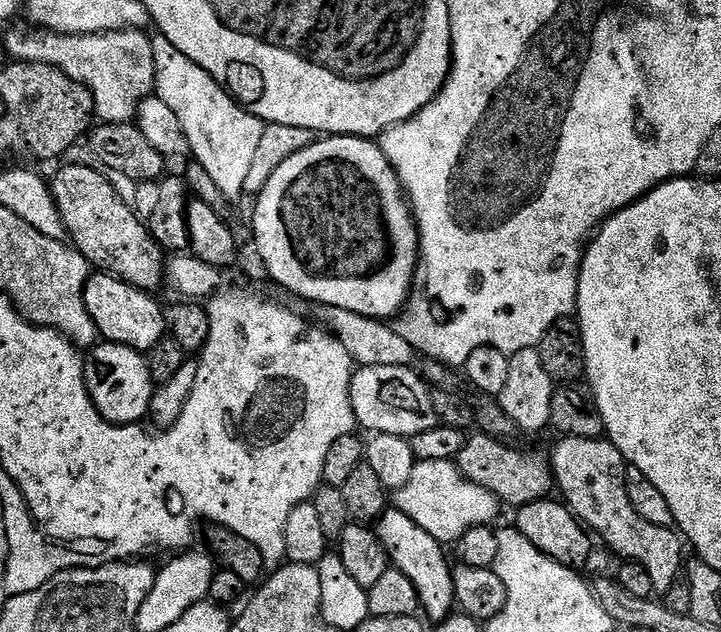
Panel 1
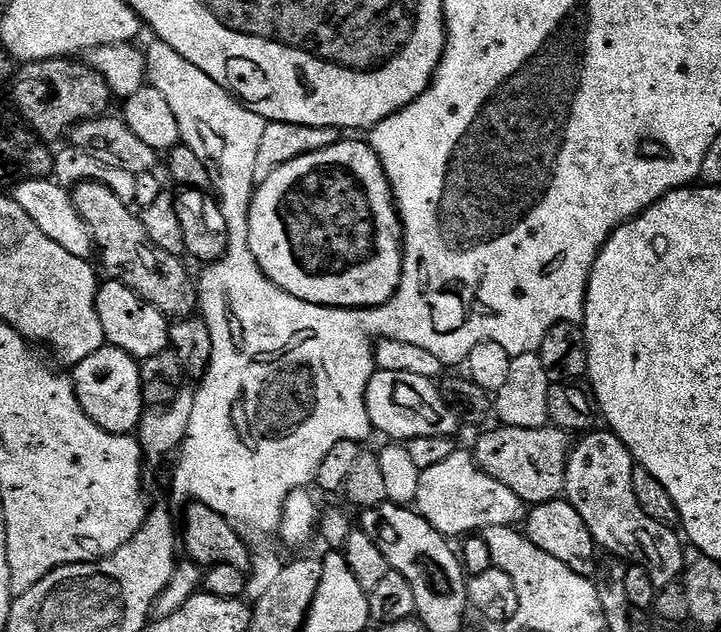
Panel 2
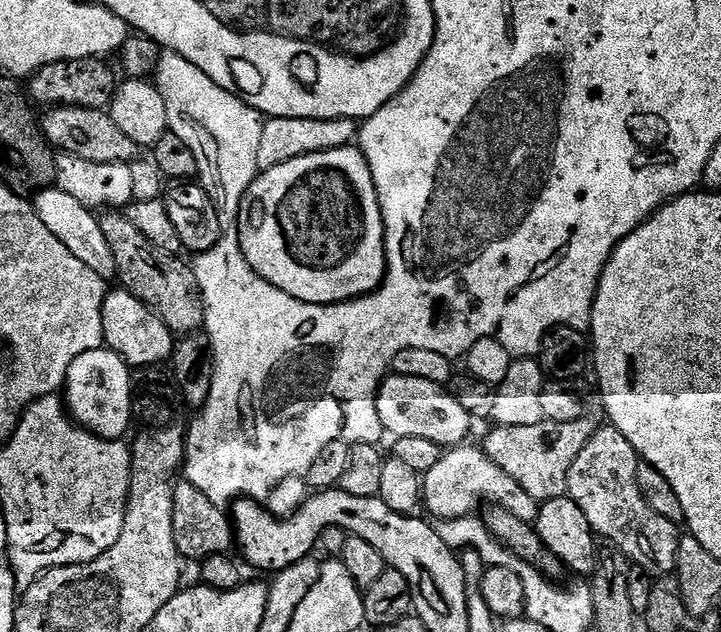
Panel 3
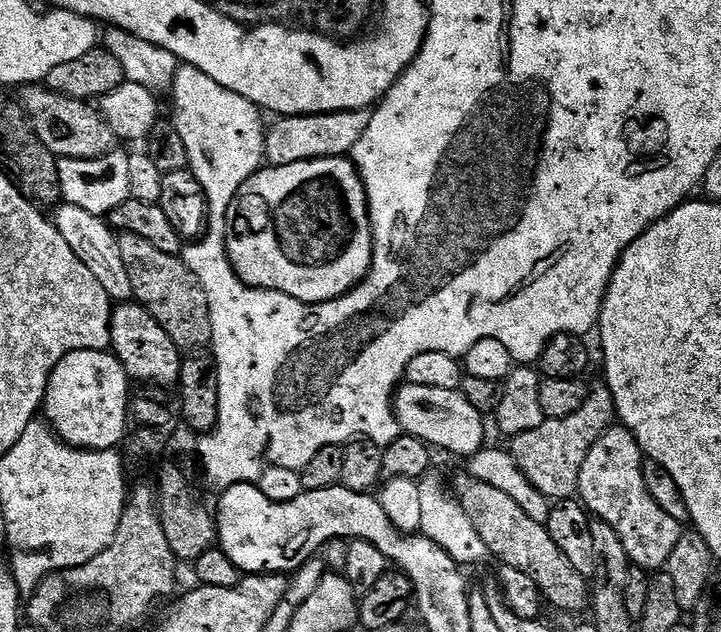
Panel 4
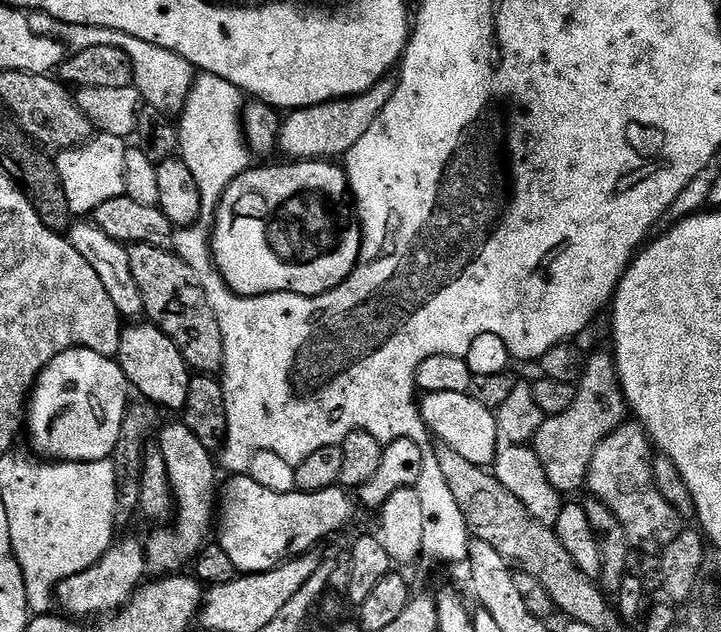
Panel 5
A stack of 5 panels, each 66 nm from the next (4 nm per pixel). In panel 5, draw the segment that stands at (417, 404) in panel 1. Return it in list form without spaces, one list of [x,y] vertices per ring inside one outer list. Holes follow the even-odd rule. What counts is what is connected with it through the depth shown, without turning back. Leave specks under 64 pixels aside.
[[[467,392],[462,394],[427,394],[419,401],[418,409],[425,429],[439,443],[450,446],[450,450],[462,454],[462,458],[466,458],[466,462],[488,466],[495,461],[498,437],[493,409],[474,402],[474,398],[470,398]]]

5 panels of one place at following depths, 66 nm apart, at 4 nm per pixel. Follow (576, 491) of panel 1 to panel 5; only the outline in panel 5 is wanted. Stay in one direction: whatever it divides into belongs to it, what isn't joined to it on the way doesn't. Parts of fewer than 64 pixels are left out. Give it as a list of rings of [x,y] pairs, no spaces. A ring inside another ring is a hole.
[[[625,422],[615,428],[607,438],[594,450],[594,462],[590,462],[587,491],[595,499],[600,500],[622,522],[622,530],[626,530],[626,538],[633,549],[640,552],[659,554],[664,551],[678,534],[685,531],[686,521],[683,516],[658,494],[658,486],[654,486],[652,473],[652,457],[654,445],[648,439],[648,431],[639,422]]]

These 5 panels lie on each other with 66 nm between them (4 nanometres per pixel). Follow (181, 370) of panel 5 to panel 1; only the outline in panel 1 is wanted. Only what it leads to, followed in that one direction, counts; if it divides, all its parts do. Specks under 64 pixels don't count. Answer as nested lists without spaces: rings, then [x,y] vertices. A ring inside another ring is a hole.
[[[97,271],[89,275],[84,287],[86,310],[90,318],[94,318],[97,333],[109,344],[130,346],[136,352],[147,354],[158,341],[165,339],[166,325],[164,308],[151,292],[143,292],[125,280],[110,275],[108,272]]]

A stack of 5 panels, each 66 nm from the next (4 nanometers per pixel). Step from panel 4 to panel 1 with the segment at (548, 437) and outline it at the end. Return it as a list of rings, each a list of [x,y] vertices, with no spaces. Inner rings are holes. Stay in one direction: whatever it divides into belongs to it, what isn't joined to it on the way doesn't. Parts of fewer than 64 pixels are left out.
[[[483,434],[469,435],[458,457],[458,467],[467,480],[490,490],[505,505],[543,500],[553,491],[554,477],[549,457],[540,452],[519,452],[511,443]]]

